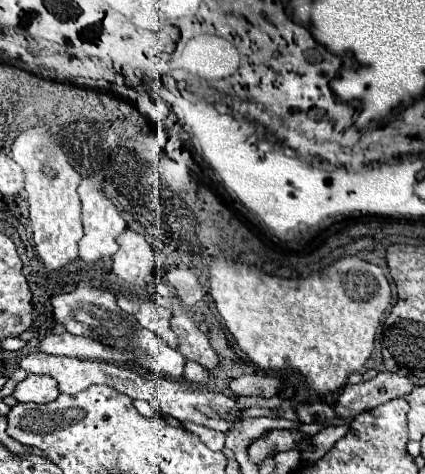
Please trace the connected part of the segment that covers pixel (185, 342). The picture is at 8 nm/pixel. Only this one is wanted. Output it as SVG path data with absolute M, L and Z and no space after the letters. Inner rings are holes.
M173 300L173 320L171 320L171 328L173 332L179 336L179 352L187 358L193 360L197 364L201 364L207 370L213 370L219 362L217 354L213 352L207 336L195 326L195 322L181 310L181 306L177 304L177 300Z

